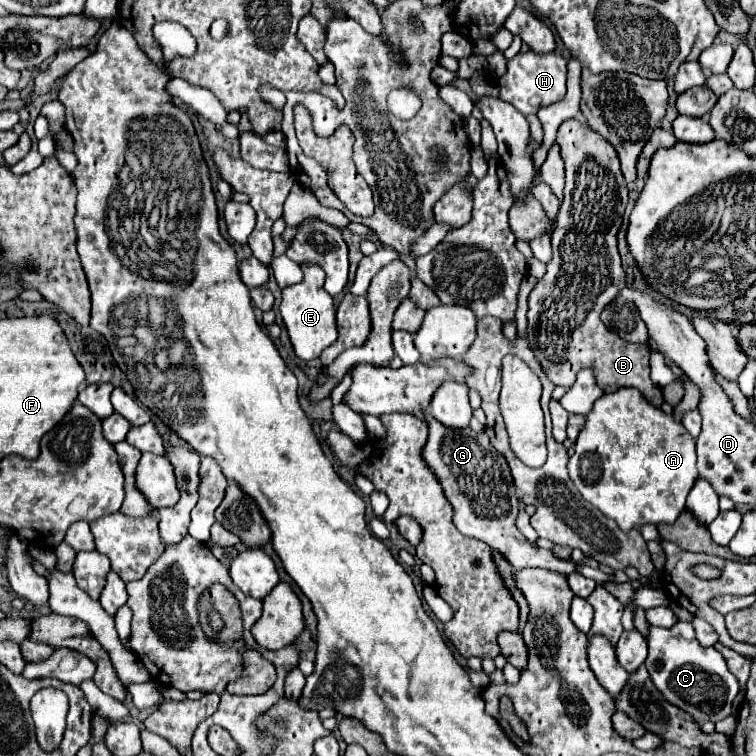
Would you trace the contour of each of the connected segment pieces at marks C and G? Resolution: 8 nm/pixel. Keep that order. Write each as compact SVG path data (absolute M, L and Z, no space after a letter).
M678 621L672 629L648 627L646 669L656 689L674 705L688 711L698 723L720 721L732 713L732 701L738 693L738 679L728 671L726 659L712 647L702 647L694 637L690 623Z
M426 419L430 427L428 443L422 451L424 461L436 473L444 495L454 507L454 525L460 533L488 543L494 551L500 551L516 569L542 567L570 575L576 563L556 559L552 551L540 549L530 543L516 527L518 517L518 497L512 483L506 459L490 445L486 433L474 433L472 429L446 429L436 419Z

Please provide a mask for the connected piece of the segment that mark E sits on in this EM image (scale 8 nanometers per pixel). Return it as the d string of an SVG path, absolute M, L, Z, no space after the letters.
M306 263L302 265L302 271L304 279L300 283L282 289L280 313L296 355L304 361L312 361L318 359L320 353L336 341L336 307L332 297L324 291L324 271L318 265L306 265Z

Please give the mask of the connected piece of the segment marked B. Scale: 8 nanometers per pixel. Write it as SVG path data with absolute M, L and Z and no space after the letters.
M568 119L560 125L556 141L560 145L560 155L566 169L566 187L556 215L556 225L550 235L552 261L546 265L546 275L536 283L528 297L528 345L536 353L544 373L554 385L570 387L580 369L592 367L596 363L596 379L604 393L612 393L620 387L636 387L648 403L660 407L664 403L664 397L662 389L656 389L650 379L650 347L626 343L624 339L610 333L600 321L600 313L604 311L608 301L614 301L616 295L626 287L626 275L616 247L616 233L622 225L622 215L628 201L628 187L620 171L618 155L604 137L574 119Z

